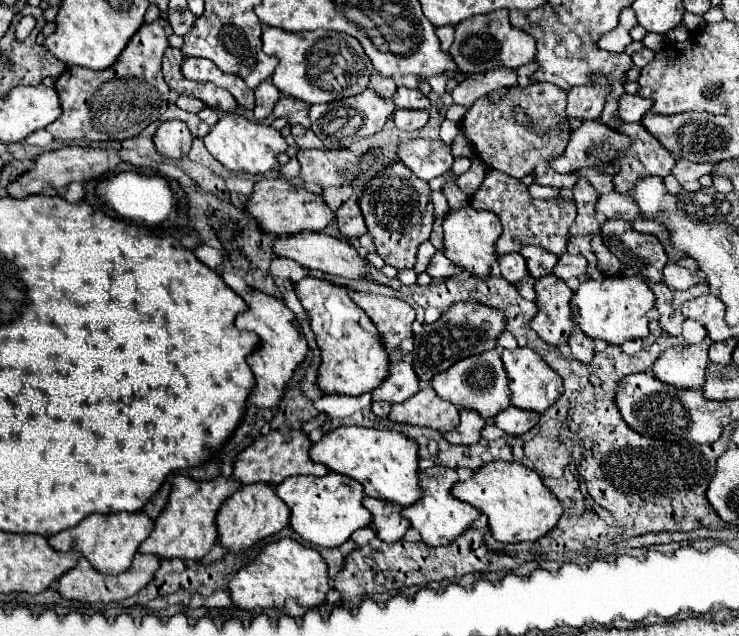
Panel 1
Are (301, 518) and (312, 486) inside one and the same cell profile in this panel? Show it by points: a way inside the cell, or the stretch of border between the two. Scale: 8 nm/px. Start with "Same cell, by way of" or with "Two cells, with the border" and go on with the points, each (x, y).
Same cell, by way of (307, 502)

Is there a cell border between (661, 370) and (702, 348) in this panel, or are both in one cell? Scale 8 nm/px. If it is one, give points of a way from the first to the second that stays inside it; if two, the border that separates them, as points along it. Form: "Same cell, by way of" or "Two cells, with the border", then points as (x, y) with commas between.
Same cell, by way of (684, 369)

